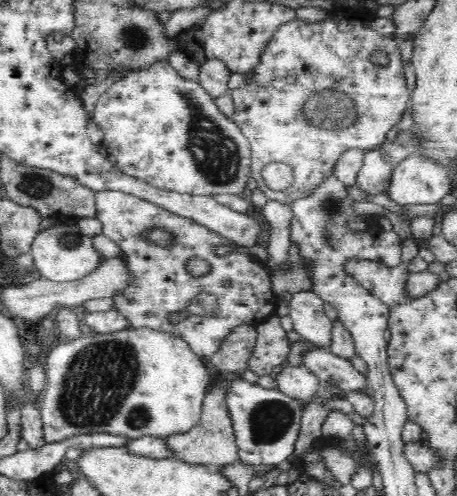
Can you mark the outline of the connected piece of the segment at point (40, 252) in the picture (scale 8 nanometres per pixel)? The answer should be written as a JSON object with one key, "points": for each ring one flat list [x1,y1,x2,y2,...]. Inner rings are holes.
{"points":[[76,223,72,225,72,228,70,226,50,226,44,230,38,228,29,244,29,254,32,256,33,266,41,278,52,282,80,280,88,276,102,262,101,254,92,245,92,238,83,235]]}

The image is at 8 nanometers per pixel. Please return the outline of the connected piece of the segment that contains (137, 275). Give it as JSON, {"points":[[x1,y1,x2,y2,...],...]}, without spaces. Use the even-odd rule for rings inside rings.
{"points":[[122,191,97,192,95,203,102,234,122,252,121,264,127,276,125,285,109,297,113,310,129,327,150,327,172,333,185,340,198,356,209,357,230,327,255,325,275,314,279,299,272,290,272,270,264,260,246,253,238,241,152,201],[152,232,161,232,165,241,150,237],[224,246,228,246,228,252,223,252],[188,255,206,258,211,263,210,274,202,278,188,276,182,266],[224,282,230,282,230,286,224,287],[198,294,216,298,218,308,213,316,198,316,190,312,192,299]]}

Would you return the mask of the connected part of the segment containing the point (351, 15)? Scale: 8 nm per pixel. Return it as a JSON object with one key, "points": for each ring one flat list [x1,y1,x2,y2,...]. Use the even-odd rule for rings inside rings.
{"points":[[335,8,330,18,319,24,294,20,276,30,271,44,262,56,252,85,231,90,234,114,231,119,248,139,250,149,250,176,268,199,289,204,289,200,312,190,324,176,333,173,334,163,341,152,349,148,363,151,373,149,386,133,401,120,406,102,404,64,398,47,388,36,370,32,365,24,374,15,362,9],[372,56,382,56,386,62,378,64],[269,162,287,164,294,174,293,185,284,191,272,191,264,185,260,170]]}

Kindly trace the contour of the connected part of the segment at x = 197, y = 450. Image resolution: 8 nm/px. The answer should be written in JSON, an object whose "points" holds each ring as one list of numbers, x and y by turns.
{"points":[[230,375,220,376,210,385,201,404,201,415,196,424,192,425,183,433,172,433,166,437,170,449,177,458,190,463,204,464,209,468,221,469,225,465,237,462,237,444,233,433,232,419,229,416,229,408,226,402,231,393,233,377]]}

